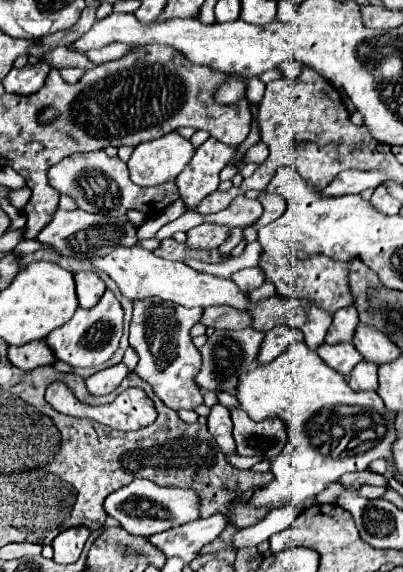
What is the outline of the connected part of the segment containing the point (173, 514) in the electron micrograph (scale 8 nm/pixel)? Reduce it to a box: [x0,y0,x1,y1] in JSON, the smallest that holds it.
[104,478,198,536]

